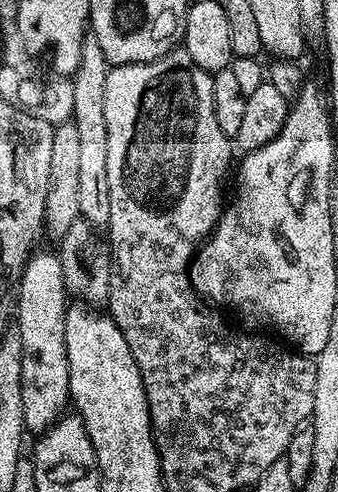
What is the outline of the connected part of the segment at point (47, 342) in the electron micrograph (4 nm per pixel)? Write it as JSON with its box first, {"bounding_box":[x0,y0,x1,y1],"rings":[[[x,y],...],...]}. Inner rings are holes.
{"bounding_box":[16,253,70,431],"rings":[[[31,253],[18,286],[16,328],[20,332],[20,400],[22,424],[27,431],[53,426],[70,402],[70,373],[66,347],[68,291],[57,253]],[[67,298],[67,299],[66,299]]]}

